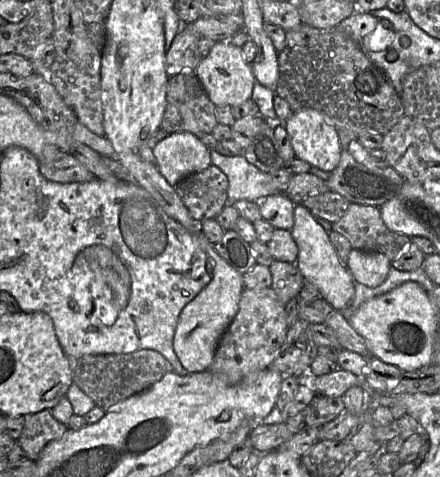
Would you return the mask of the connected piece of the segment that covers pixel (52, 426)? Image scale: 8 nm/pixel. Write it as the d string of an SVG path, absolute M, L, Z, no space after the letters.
M45 409L25 415L25 424L17 444L29 459L36 461L48 443L61 438L68 430L67 425L53 417L51 410Z

